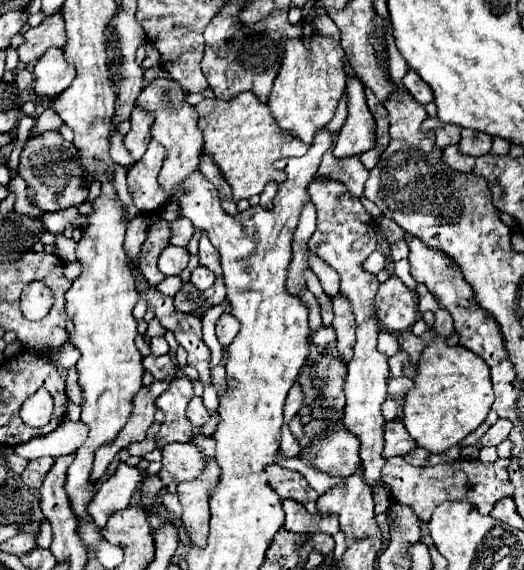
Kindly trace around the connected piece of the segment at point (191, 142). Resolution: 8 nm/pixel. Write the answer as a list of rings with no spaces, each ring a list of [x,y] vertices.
[[[164,79],[150,81],[150,85],[138,97],[138,105],[156,117],[152,125],[152,137],[166,149],[166,161],[158,175],[158,183],[166,191],[168,201],[174,205],[178,205],[178,187],[182,187],[182,179],[188,179],[194,171],[200,169],[202,155],[202,131],[198,129],[196,111],[184,101],[184,97],[186,95],[178,83]]]

